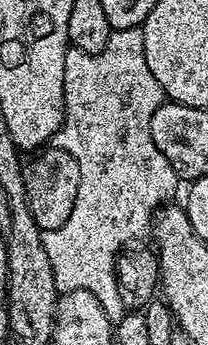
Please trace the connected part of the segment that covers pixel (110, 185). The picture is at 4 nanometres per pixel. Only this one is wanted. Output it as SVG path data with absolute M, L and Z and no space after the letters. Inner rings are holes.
M131 27L130 29L122 29L121 31L113 31L112 36L108 38L106 49L102 49L102 53L97 55L87 55L75 49L69 49L64 58L63 65L63 89L64 89L64 123L57 131L52 140L53 146L69 153L74 159L80 170L80 180L78 181L78 197L74 197L74 210L71 211L66 225L62 225L62 229L54 229L53 231L43 232L44 248L46 249L46 257L50 257L50 269L54 269L54 281L56 282L57 292L67 293L70 291L85 291L86 293L94 293L94 297L98 297L98 305L102 305L102 309L106 312L106 317L113 325L122 321L122 317L126 313L122 305L122 296L118 293L118 281L116 280L116 259L120 256L120 252L125 250L129 245L135 244L144 234L151 232L154 227L154 216L176 195L176 186L182 183L175 169L170 165L170 161L166 161L166 157L162 155L162 151L154 144L153 134L150 133L150 123L153 120L154 113L160 104L165 102L166 96L162 88L158 85L158 81L154 81L154 73L150 73L150 65L146 65L146 53L144 52L144 33L140 27Z

